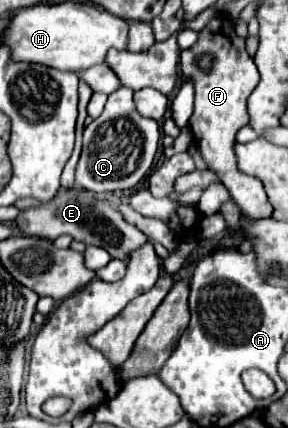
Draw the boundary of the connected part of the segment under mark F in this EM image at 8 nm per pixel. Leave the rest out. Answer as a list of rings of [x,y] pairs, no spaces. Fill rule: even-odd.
[[[216,16],[202,32],[198,42],[188,48],[182,50],[180,56],[180,72],[182,78],[192,78],[194,80],[194,90],[196,90],[196,98],[194,98],[194,112],[190,116],[190,128],[196,140],[196,146],[200,148],[206,164],[210,170],[214,170],[222,184],[228,188],[230,196],[234,198],[234,202],[238,204],[240,212],[244,218],[250,220],[260,220],[260,218],[268,218],[270,216],[270,202],[264,194],[264,186],[260,180],[256,180],[254,176],[246,176],[236,168],[236,160],[234,160],[234,142],[236,142],[236,132],[248,124],[248,114],[246,114],[246,100],[250,96],[250,92],[256,88],[258,84],[258,70],[254,60],[248,56],[246,48],[244,48],[244,40],[236,36],[234,32],[234,22],[226,20],[222,16]],[[204,54],[212,54],[212,68],[210,70],[202,70],[198,66],[198,60]]]

